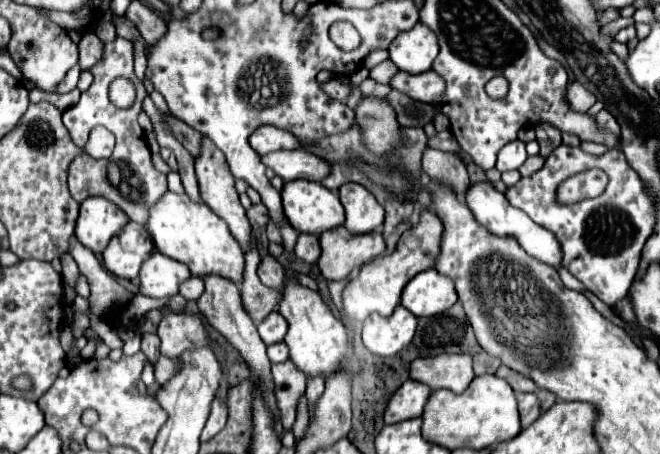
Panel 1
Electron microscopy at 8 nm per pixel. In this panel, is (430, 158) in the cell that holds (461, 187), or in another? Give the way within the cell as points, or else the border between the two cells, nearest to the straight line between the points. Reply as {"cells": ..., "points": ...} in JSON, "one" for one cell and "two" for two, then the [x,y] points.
{"cells":"one","points":[[444,171]]}

